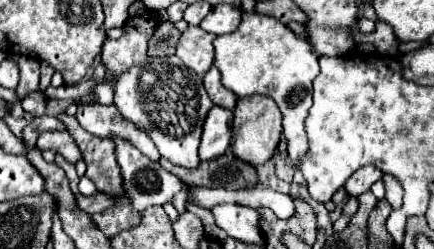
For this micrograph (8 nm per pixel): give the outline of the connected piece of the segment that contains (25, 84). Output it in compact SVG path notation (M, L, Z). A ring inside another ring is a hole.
M22 58L20 66L20 84L16 88L18 100L28 96L30 92L40 92L40 62L34 58Z

